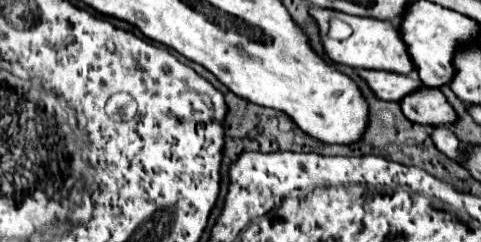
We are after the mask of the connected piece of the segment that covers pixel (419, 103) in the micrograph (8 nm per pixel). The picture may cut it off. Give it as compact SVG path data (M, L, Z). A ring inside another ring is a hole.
M420 87L420 91L414 91L414 95L404 95L400 107L410 121L420 125L438 127L456 121L456 113L440 89Z

